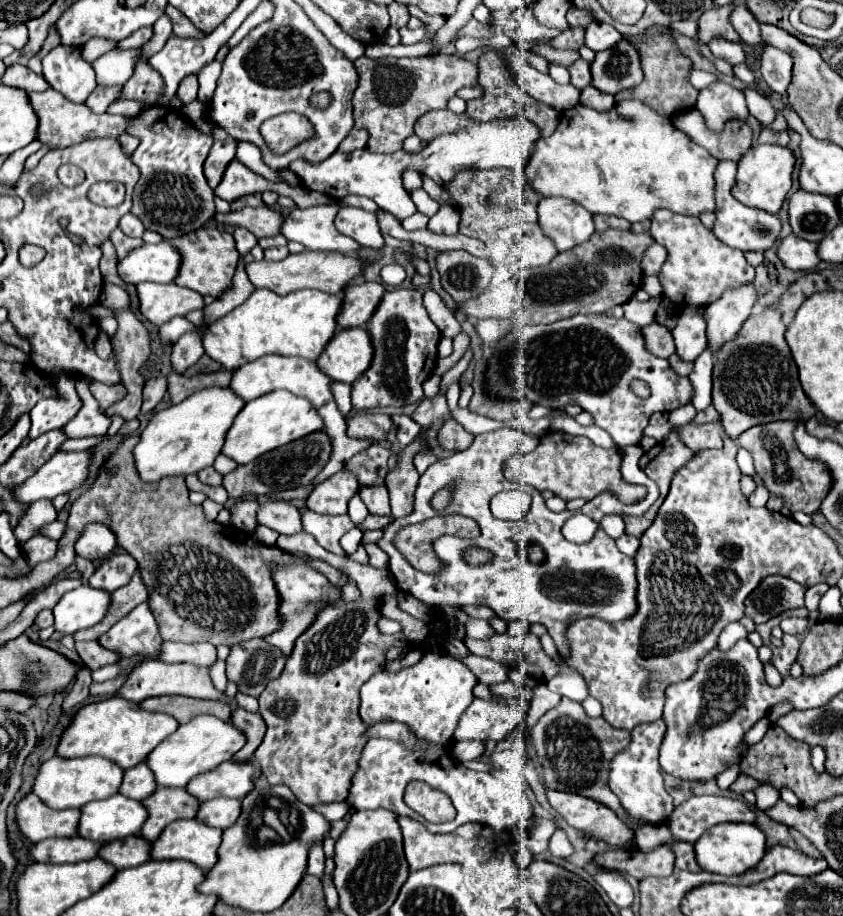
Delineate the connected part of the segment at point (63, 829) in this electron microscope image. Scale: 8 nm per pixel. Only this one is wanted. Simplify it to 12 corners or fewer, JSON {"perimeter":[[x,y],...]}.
{"perimeter":[[36,794],[16,804],[30,842],[76,836],[80,810],[52,810]]}

